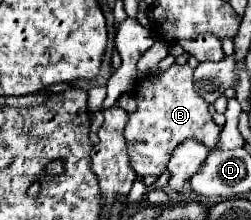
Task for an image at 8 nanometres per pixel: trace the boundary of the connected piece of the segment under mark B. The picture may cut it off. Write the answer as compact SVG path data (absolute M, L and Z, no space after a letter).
M172 64L166 72L160 72L160 74L148 74L148 76L142 76L134 82L134 98L136 98L136 112L130 114L128 118L128 124L124 128L124 138L126 138L126 146L128 146L128 154L130 154L130 166L134 168L136 174L140 176L160 176L164 170L166 170L166 162L170 160L170 154L172 150L186 138L194 138L198 142L202 142L204 146L208 148L214 148L218 144L218 138L220 138L220 132L222 132L222 126L218 126L210 112L208 112L208 102L204 102L196 90L194 90L194 84L192 84L192 68L188 64L184 66L178 66L178 64Z

